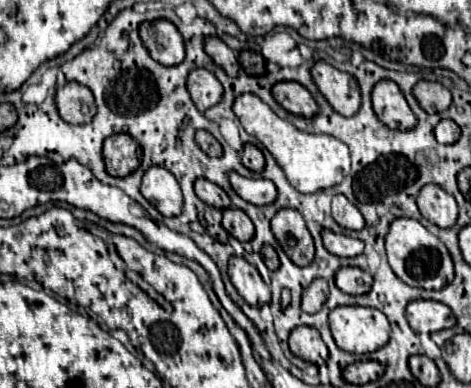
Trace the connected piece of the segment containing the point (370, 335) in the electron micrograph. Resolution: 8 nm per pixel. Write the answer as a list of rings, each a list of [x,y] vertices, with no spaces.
[[[336,307],[330,311],[328,321],[336,345],[346,353],[374,353],[388,343],[390,323],[374,307]]]

